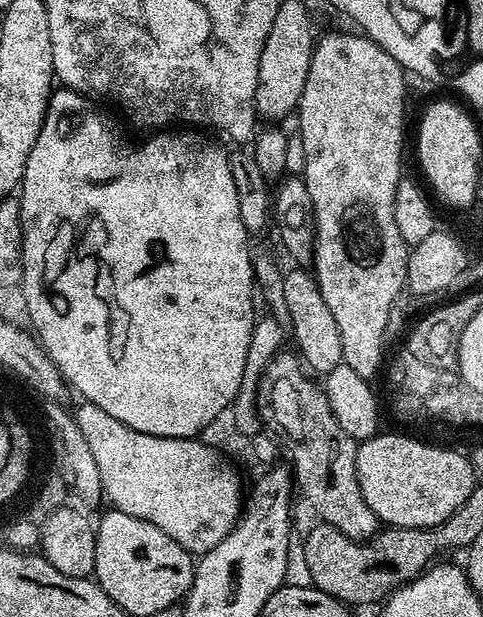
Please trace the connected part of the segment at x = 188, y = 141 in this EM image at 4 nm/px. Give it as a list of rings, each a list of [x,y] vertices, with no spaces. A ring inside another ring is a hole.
[[[59,87],[54,90],[51,102],[47,104],[47,114],[43,120],[41,131],[37,135],[37,143],[33,143],[33,151],[29,151],[25,171],[21,182],[21,192],[18,194],[19,214],[23,224],[23,279],[21,290],[23,289],[23,301],[27,304],[27,317],[31,320],[30,328],[37,338],[44,351],[51,361],[59,369],[59,374],[63,376],[64,382],[71,385],[80,393],[83,401],[92,401],[105,415],[113,415],[113,419],[121,419],[125,427],[133,427],[133,431],[141,431],[145,435],[154,437],[189,437],[198,438],[202,429],[207,429],[219,416],[226,414],[235,403],[235,396],[241,387],[241,379],[245,375],[245,355],[249,355],[249,339],[253,335],[253,327],[257,320],[255,313],[255,303],[257,305],[257,288],[252,265],[253,249],[247,246],[249,234],[245,223],[241,223],[241,211],[237,207],[237,183],[233,183],[233,166],[228,150],[223,150],[221,146],[214,145],[207,136],[199,131],[179,131],[183,133],[171,133],[175,131],[159,131],[148,139],[144,145],[134,145],[127,141],[127,137],[102,113],[99,109],[94,109],[90,105],[92,102],[86,96],[80,95],[73,89]]]

